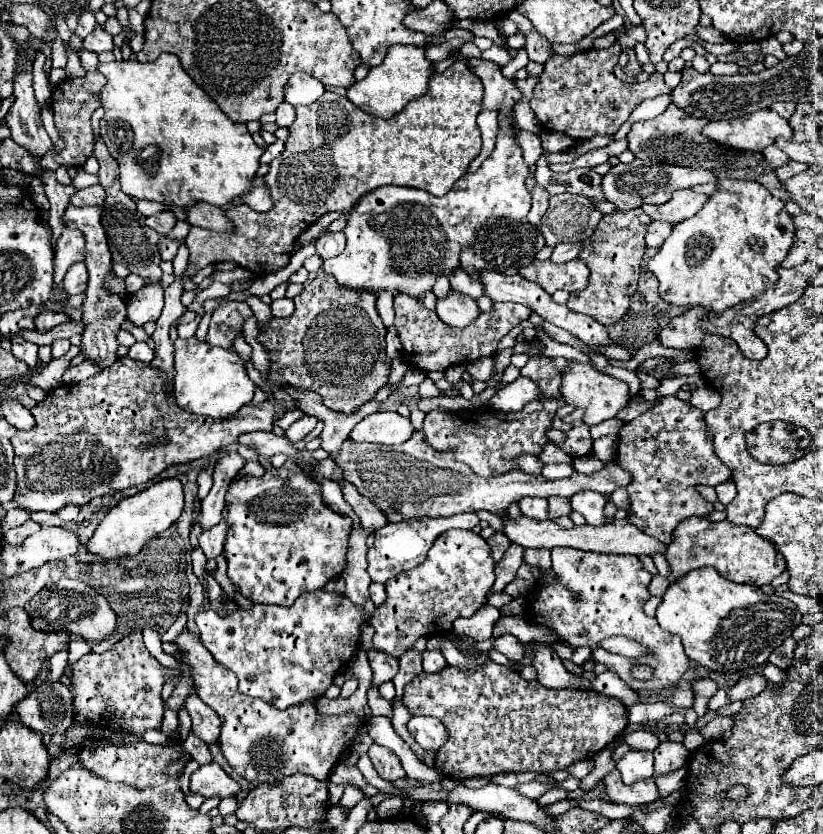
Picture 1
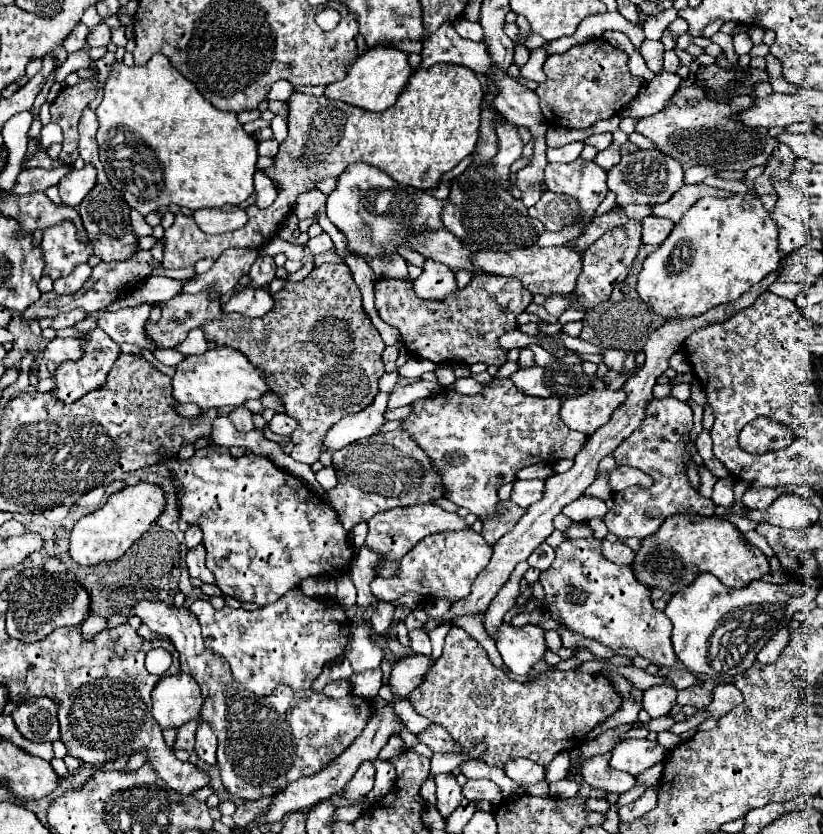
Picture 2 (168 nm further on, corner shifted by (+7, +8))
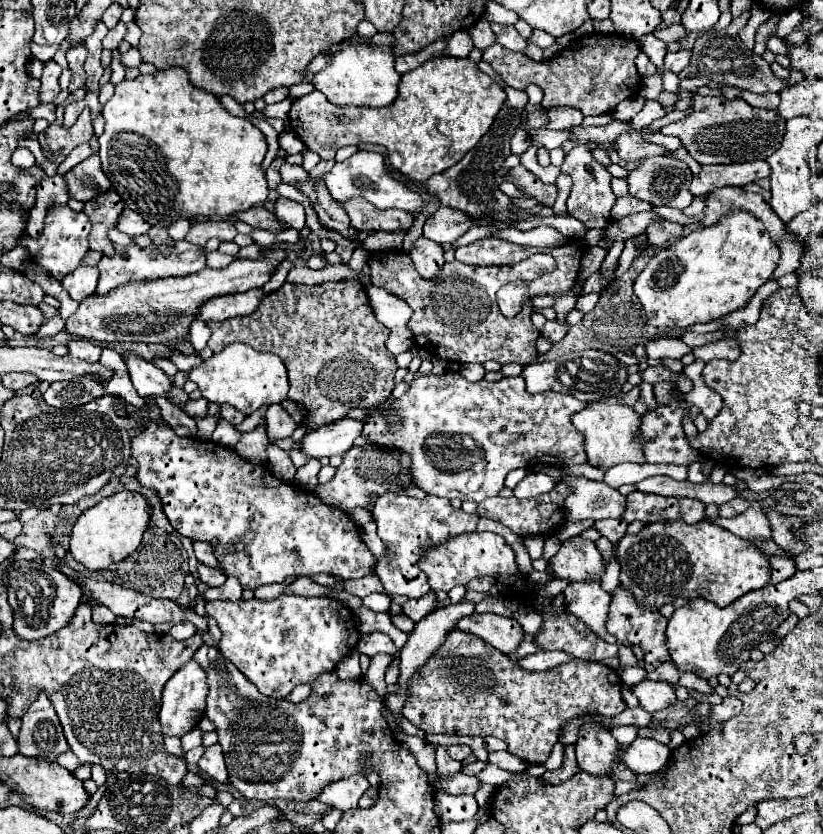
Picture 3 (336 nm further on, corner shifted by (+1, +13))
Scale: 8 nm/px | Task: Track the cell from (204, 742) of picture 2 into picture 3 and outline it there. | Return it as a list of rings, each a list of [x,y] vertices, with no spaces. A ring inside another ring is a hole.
[[[214,743],[204,751],[202,759],[198,761],[198,767],[202,771],[206,771],[212,779],[218,779],[222,783],[228,781],[228,771],[226,771],[226,765],[224,765],[224,755],[222,755],[220,743]]]

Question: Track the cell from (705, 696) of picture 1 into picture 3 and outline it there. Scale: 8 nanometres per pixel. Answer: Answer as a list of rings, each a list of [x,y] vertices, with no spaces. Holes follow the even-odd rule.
[[[662,663],[662,665],[658,665],[652,673],[648,673],[648,679],[666,681],[666,683],[670,683],[670,685],[676,685],[678,679],[680,679],[680,669],[678,669],[674,663]]]

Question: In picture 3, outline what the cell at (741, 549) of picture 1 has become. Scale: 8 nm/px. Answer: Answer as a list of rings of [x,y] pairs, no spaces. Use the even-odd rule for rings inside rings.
[[[684,521],[650,523],[638,535],[626,535],[618,541],[618,557],[622,565],[620,583],[626,585],[634,593],[634,597],[638,597],[640,605],[650,605],[650,609],[658,609],[664,603],[672,603],[676,597],[694,599],[698,595],[724,607],[752,589],[766,587],[770,581],[768,557],[750,541],[744,541],[742,537],[710,521],[698,521],[694,525],[688,525]]]

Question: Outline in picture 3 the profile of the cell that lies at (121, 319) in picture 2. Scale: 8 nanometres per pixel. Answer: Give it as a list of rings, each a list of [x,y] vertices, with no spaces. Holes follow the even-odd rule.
[[[170,351],[170,357],[168,357],[180,371],[190,371],[190,369],[194,369],[200,361],[202,361],[202,357],[200,355],[184,355],[184,353],[180,353],[180,351]]]

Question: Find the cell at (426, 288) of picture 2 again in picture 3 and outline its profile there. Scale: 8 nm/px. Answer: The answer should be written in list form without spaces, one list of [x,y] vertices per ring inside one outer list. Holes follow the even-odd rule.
[[[420,237],[410,253],[418,273],[424,277],[424,279],[434,279],[442,273],[442,267],[444,267],[444,251],[438,243],[426,239],[426,237]]]

